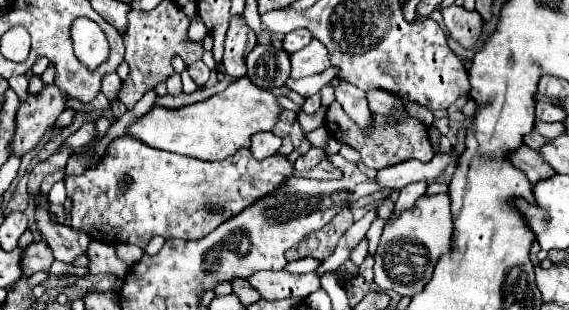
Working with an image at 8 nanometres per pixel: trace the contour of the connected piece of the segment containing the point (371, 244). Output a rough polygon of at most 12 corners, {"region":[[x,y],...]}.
{"region":[[376,218],[366,233],[368,254],[376,254],[386,218]]}

